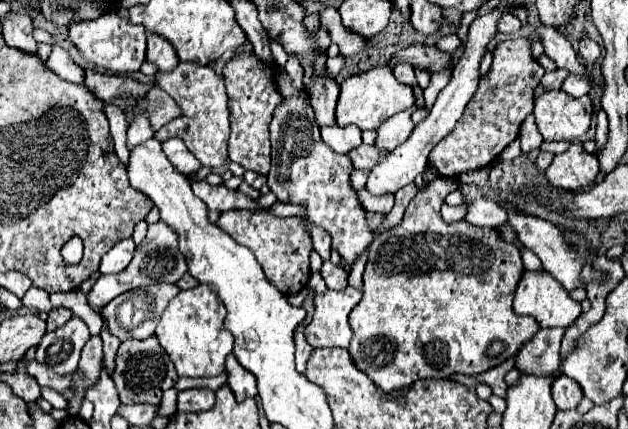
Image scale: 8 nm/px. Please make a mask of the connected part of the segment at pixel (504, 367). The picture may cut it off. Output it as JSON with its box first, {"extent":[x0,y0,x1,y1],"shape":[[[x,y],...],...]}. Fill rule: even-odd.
{"extent":[450,357,516,397],"shape":[[[510,357],[510,359],[506,359],[504,363],[500,363],[498,367],[488,369],[486,373],[470,375],[470,377],[466,377],[466,375],[452,375],[450,379],[460,381],[460,383],[466,385],[466,387],[476,387],[476,383],[484,383],[484,385],[488,385],[488,387],[492,389],[494,395],[504,397],[504,395],[506,395],[506,387],[508,387],[506,381],[504,381],[504,375],[514,367],[514,363],[516,363],[516,357]]]}

